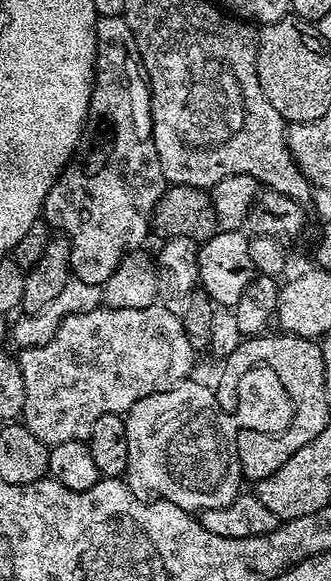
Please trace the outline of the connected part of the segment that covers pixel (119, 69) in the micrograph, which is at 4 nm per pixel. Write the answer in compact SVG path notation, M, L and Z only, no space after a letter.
M99 16L95 22L95 85L91 91L87 121L83 123L83 137L79 139L79 146L75 150L75 155L70 165L64 168L54 186L49 190L41 213L42 219L52 229L58 230L62 235L66 236L67 241L71 244L71 270L73 276L87 284L101 286L105 283L109 278L109 274L113 274L113 270L122 262L123 257L128 256L130 252L136 251L142 245L139 243L146 238L147 232L149 236L153 228L155 207L159 199L163 197L163 191L167 187L169 187L167 179L163 177L163 171L161 170L161 158L157 158L157 150L151 137L151 90L147 87L145 73L135 53L133 30L129 30L127 21L122 16Z

